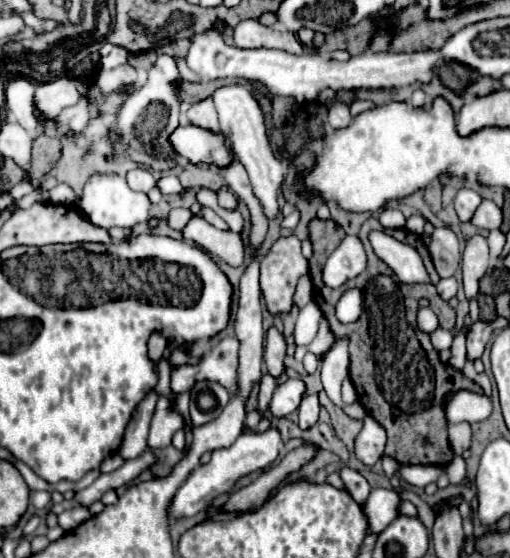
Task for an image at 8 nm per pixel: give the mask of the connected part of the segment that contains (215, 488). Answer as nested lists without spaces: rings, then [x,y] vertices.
[[[269,428],[263,434],[241,434],[229,448],[221,448],[215,450],[211,456],[211,462],[205,466],[199,466],[189,478],[187,482],[177,490],[175,498],[169,504],[169,516],[179,520],[179,518],[189,518],[193,514],[197,514],[201,508],[207,508],[217,496],[229,492],[233,488],[233,484],[241,478],[247,476],[255,470],[263,470],[269,464],[273,464],[279,458],[279,448],[281,448],[283,440],[281,440],[281,432],[277,428]]]

